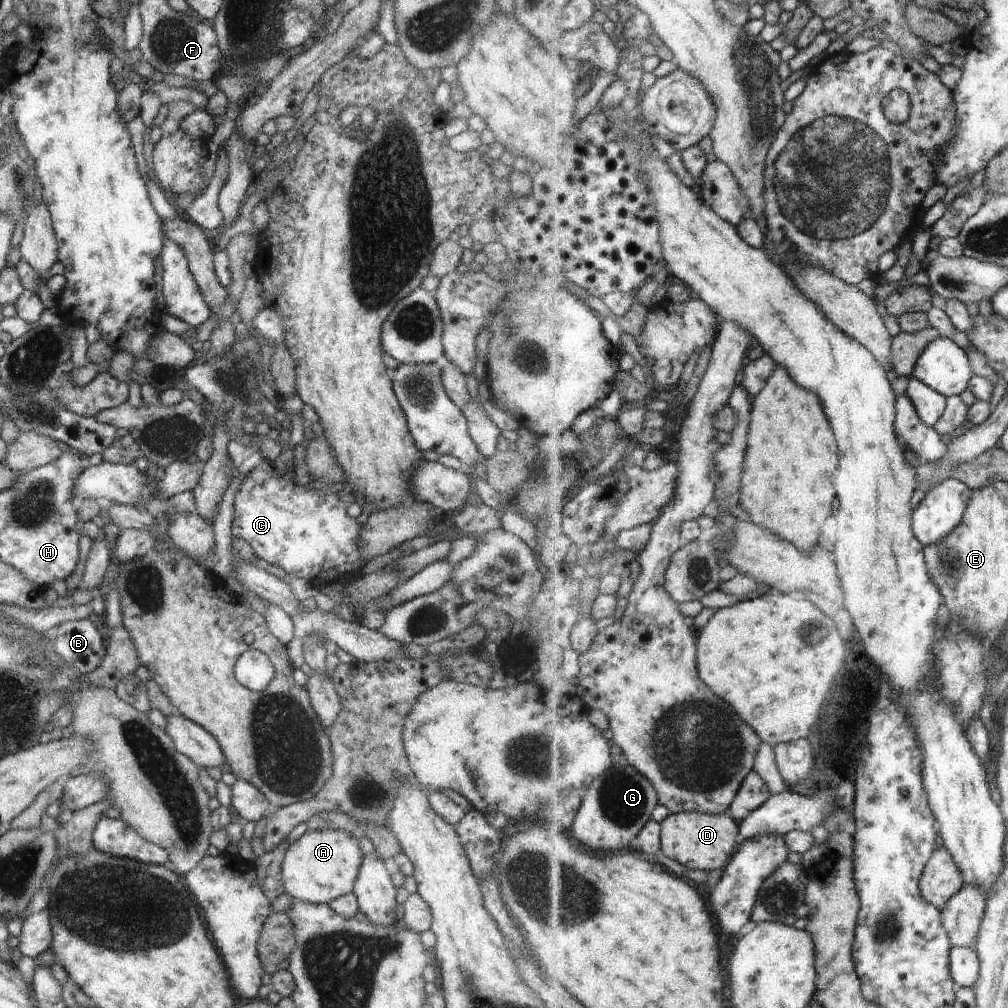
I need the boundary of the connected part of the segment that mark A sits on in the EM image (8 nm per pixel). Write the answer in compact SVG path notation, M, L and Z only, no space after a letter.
M342 829L307 830L284 853L281 874L285 892L312 904L328 904L352 893L364 856L357 839Z

